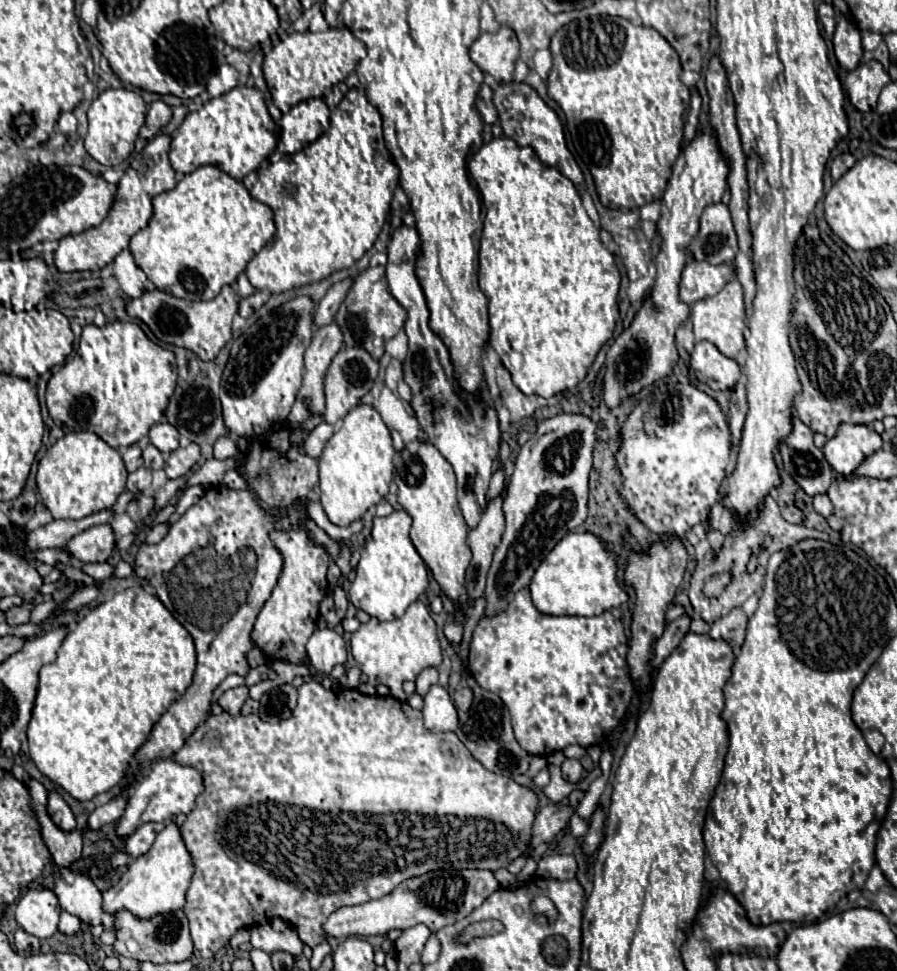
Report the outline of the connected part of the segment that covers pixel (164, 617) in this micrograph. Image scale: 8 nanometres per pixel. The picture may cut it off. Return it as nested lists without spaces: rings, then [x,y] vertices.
[[[131,588],[125,590],[121,594],[115,594],[109,602],[101,602],[97,608],[93,608],[79,624],[73,632],[67,634],[67,638],[63,640],[59,652],[57,652],[57,660],[53,664],[47,664],[41,668],[39,672],[39,688],[37,688],[37,698],[35,698],[35,706],[33,706],[33,716],[29,722],[29,730],[27,730],[27,738],[29,738],[29,754],[31,760],[35,762],[35,766],[39,768],[41,774],[45,774],[47,778],[51,778],[55,784],[59,784],[65,792],[69,792],[75,800],[91,800],[97,794],[109,792],[111,788],[115,788],[117,784],[121,784],[131,760],[135,760],[135,752],[139,750],[139,746],[149,738],[149,732],[153,728],[153,724],[157,722],[157,718],[189,688],[189,684],[193,682],[193,674],[195,674],[195,646],[193,646],[193,638],[191,634],[171,616],[171,612],[159,602],[157,596],[147,594],[143,588]]]

